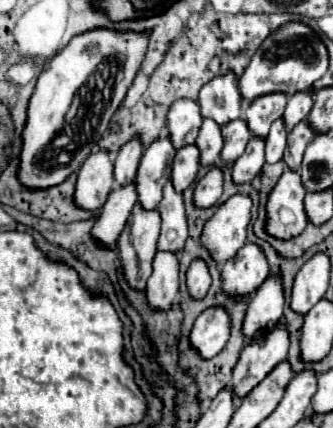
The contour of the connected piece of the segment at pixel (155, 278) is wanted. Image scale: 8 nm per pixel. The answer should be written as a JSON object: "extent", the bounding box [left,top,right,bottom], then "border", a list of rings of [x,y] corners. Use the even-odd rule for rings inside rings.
{"extent":[147,251,179,309],"border":[[[157,251],[153,273],[147,281],[147,299],[153,309],[169,309],[179,291],[179,255]]]}

